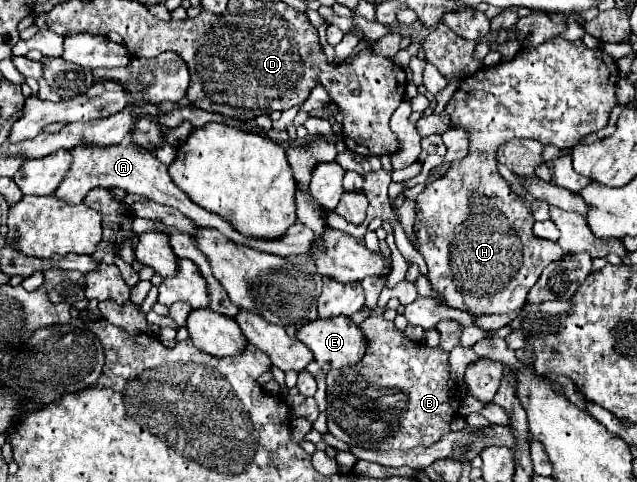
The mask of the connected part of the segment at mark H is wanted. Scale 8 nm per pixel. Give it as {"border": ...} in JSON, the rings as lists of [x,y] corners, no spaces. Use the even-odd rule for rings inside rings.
{"border":[[[552,38],[538,46],[522,48],[514,60],[500,62],[490,68],[480,68],[462,80],[458,92],[444,112],[450,112],[452,126],[464,128],[470,134],[468,158],[452,162],[444,178],[428,182],[416,198],[416,248],[428,264],[428,280],[452,308],[466,310],[474,316],[520,312],[526,304],[528,290],[538,282],[542,270],[566,256],[552,240],[540,240],[532,232],[532,216],[510,186],[496,172],[496,150],[500,144],[514,138],[532,138],[540,144],[552,144],[568,150],[582,136],[602,130],[608,124],[608,114],[616,106],[614,86],[620,76],[616,60],[604,50],[590,50],[582,40],[570,42]]]}

